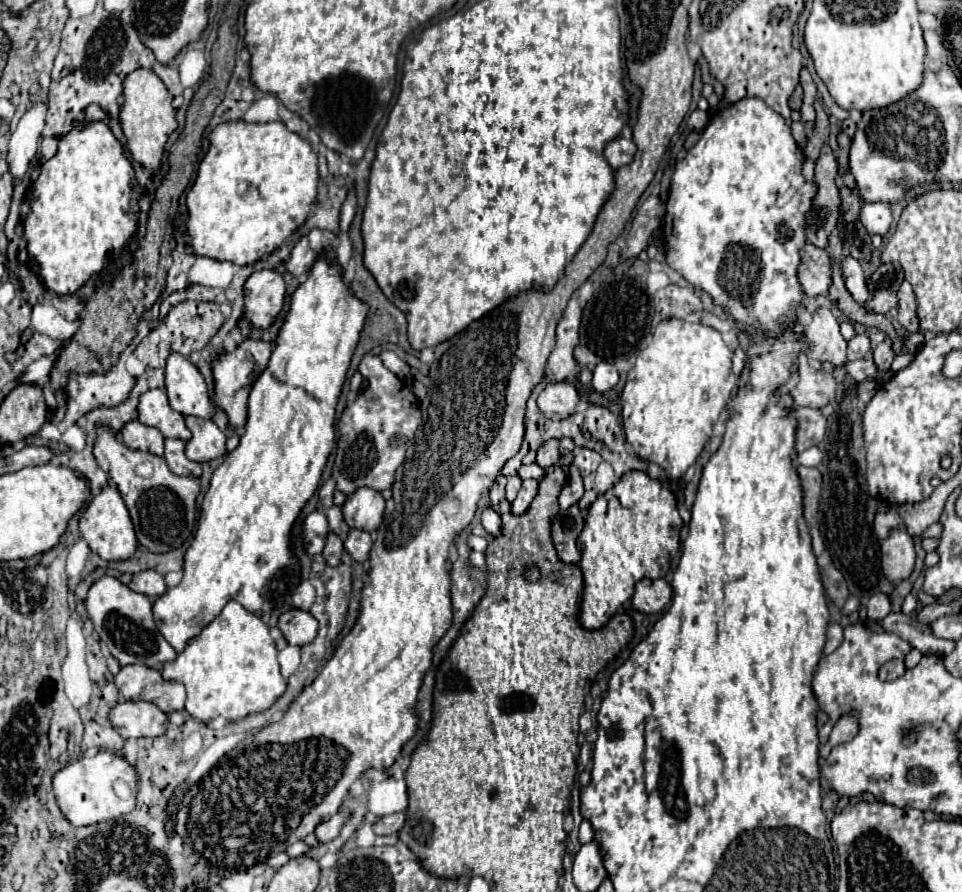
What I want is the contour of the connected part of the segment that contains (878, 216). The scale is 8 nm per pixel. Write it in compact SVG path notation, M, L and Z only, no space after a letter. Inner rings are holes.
M887 202L863 204L859 210L859 220L869 234L883 236L891 226L891 210Z

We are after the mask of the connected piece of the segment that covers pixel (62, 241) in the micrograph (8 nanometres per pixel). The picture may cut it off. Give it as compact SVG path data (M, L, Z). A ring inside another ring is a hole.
M89 122L83 130L59 138L59 150L51 160L41 162L39 176L33 182L29 214L23 220L27 252L39 264L39 276L47 290L55 294L73 294L93 274L101 272L111 254L119 254L137 228L137 192L131 162L125 158L119 140L105 122Z

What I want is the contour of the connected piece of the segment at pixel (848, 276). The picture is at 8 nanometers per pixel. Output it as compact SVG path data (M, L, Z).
M849 254L843 260L843 276L845 276L845 286L851 292L851 296L859 302L865 304L869 300L869 288L865 284L865 276L863 276L863 268L861 264L851 258Z

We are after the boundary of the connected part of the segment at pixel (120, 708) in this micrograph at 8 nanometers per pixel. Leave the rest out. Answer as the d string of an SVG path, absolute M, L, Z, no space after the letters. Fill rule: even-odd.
M127 700L117 702L117 706L109 710L109 722L123 738L153 738L165 732L167 716L151 702Z

